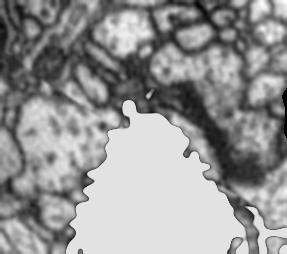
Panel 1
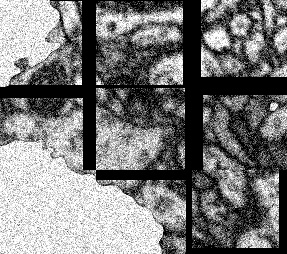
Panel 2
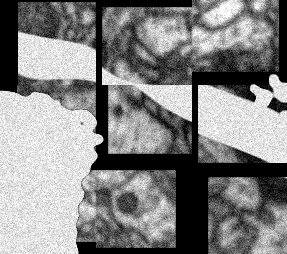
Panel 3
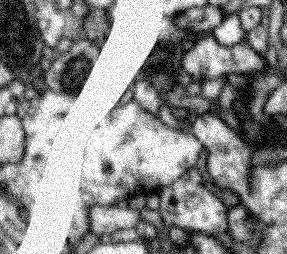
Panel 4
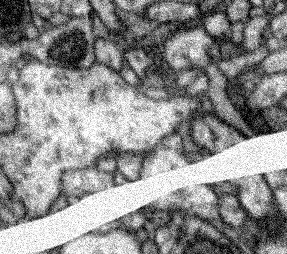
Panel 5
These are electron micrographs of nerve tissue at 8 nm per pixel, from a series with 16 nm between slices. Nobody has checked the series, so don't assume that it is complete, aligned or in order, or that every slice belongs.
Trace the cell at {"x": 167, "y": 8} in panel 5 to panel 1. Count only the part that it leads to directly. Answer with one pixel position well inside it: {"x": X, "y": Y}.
{"x": 168, "y": 18}

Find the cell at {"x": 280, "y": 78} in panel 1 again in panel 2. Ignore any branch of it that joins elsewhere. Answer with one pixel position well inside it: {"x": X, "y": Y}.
{"x": 282, "y": 119}

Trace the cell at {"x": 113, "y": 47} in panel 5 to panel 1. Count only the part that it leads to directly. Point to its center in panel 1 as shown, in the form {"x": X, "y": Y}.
{"x": 101, "y": 95}

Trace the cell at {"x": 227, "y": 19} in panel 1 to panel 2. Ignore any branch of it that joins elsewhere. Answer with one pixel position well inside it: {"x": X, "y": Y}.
{"x": 239, "y": 25}

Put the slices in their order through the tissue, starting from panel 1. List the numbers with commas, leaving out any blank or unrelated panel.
1, 3, 4, 2, 5

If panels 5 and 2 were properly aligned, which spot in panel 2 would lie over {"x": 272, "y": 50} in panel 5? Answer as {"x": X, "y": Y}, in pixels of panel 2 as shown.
{"x": 274, "y": 66}

